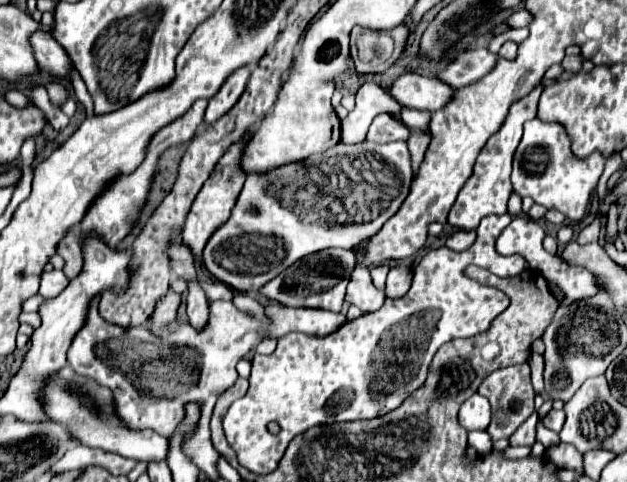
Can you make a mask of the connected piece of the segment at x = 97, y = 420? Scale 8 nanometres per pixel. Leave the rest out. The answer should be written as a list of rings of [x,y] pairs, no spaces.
[[[71,367],[61,369],[53,379],[49,379],[43,395],[49,417],[63,423],[69,431],[73,431],[81,443],[89,447],[101,447],[105,451],[119,453],[123,457],[137,461],[153,461],[153,459],[165,461],[165,451],[169,451],[169,441],[153,431],[131,431],[123,427],[115,415],[111,391],[105,387],[97,387],[95,381],[73,373]]]

